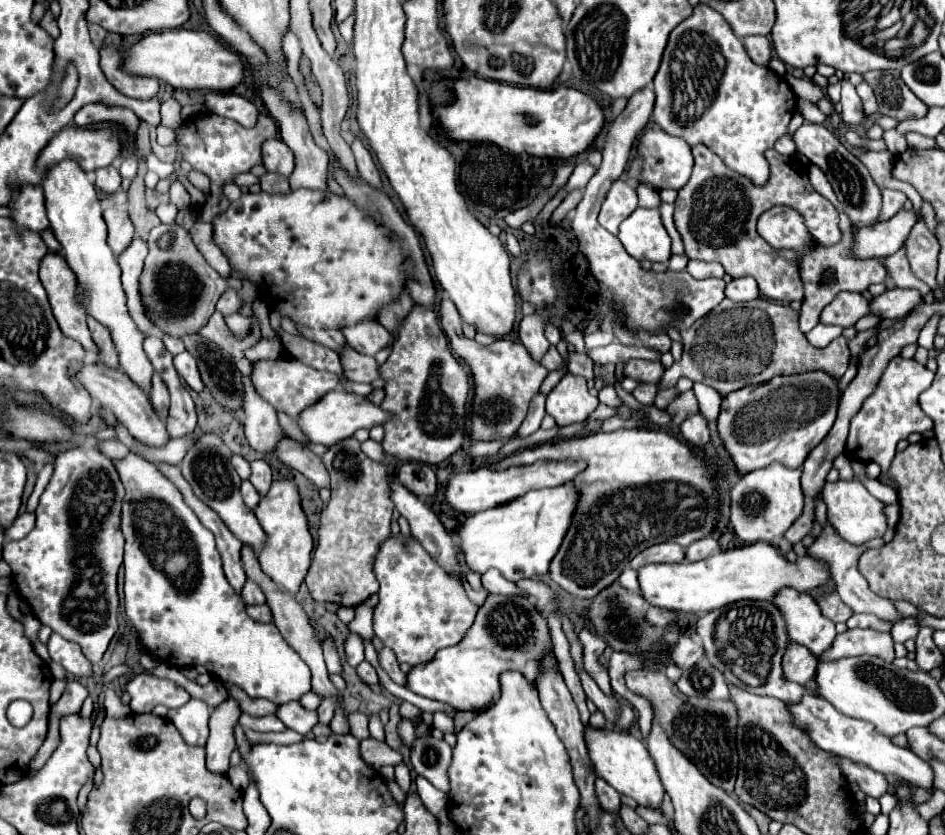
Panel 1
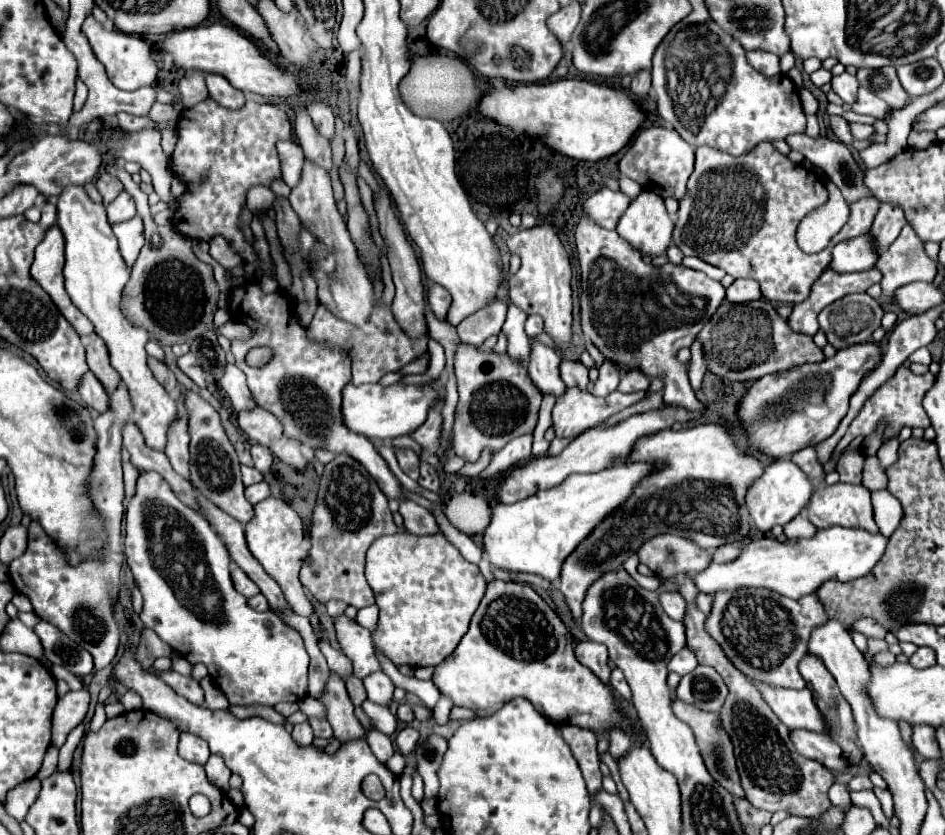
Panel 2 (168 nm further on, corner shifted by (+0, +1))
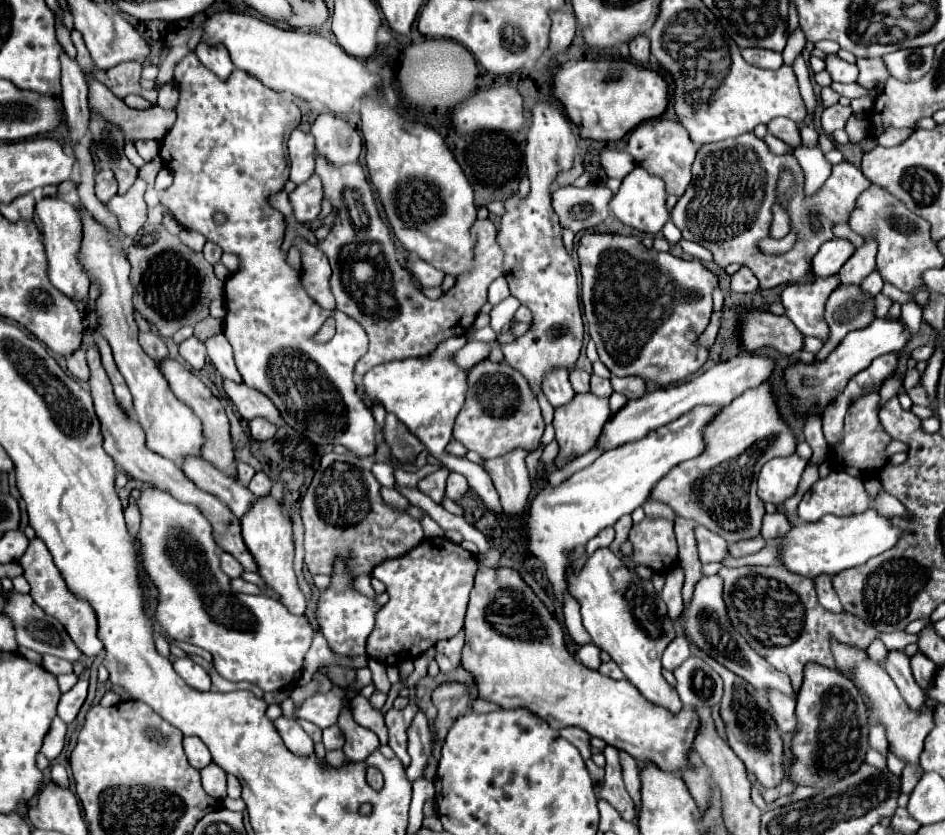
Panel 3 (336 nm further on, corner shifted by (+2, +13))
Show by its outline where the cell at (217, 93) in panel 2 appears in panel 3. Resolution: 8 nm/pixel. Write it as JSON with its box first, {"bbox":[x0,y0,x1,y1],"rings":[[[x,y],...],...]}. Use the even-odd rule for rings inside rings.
{"bbox":[195,43,233,79],"rings":[[[199,43],[195,47],[195,55],[199,57],[199,61],[213,71],[219,79],[227,79],[227,75],[233,71],[233,63],[229,53],[225,51],[225,47],[221,45],[207,45],[207,43]]]}

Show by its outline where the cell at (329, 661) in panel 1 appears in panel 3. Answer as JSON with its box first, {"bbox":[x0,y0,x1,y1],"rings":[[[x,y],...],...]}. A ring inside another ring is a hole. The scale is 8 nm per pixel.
{"bbox":[241,495,305,615],"rings":[[[267,495],[265,499],[257,499],[257,503],[253,503],[253,511],[249,511],[249,515],[245,515],[245,519],[241,519],[241,527],[243,527],[243,531],[241,531],[243,541],[257,563],[257,573],[261,575],[263,583],[279,595],[279,601],[287,607],[289,613],[303,615],[305,613],[305,595],[301,593],[301,589],[297,585],[297,575],[293,571],[291,521],[289,521],[289,517],[285,517],[281,505],[271,495]]]}

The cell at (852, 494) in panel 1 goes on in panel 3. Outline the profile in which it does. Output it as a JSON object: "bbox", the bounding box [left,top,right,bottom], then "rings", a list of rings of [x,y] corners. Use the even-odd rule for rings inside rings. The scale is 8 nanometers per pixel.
{"bbox":[799,471,871,523],"rings":[[[831,471],[825,479],[819,479],[801,499],[799,503],[799,517],[805,519],[807,523],[815,523],[819,521],[823,515],[855,515],[861,513],[869,507],[871,497],[863,487],[861,479],[851,477],[845,471]]]}

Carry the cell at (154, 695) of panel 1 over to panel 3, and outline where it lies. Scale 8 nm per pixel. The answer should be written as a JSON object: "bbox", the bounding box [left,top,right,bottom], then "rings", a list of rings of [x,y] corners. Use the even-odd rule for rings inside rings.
{"bbox":[173,657,211,691],"rings":[[[187,657],[177,659],[177,661],[173,663],[173,667],[175,667],[175,671],[187,681],[189,687],[199,689],[199,691],[209,691],[209,689],[211,689],[211,679],[209,679],[207,671],[205,671],[201,665],[193,663],[191,659],[187,659]]]}

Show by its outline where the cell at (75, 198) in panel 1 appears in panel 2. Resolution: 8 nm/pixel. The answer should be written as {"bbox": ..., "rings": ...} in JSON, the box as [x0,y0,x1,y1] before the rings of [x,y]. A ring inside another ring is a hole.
{"bbox":[57,185,175,451],"rings":[[[67,185],[57,197],[57,225],[65,237],[65,289],[75,307],[95,325],[95,333],[105,341],[111,365],[121,375],[127,385],[135,413],[133,421],[143,431],[147,443],[159,451],[165,447],[167,427],[175,419],[175,399],[155,381],[151,369],[147,367],[145,343],[149,333],[143,327],[133,325],[121,311],[123,289],[129,281],[129,269],[119,255],[117,239],[105,215],[105,205],[95,205],[85,187]]]}

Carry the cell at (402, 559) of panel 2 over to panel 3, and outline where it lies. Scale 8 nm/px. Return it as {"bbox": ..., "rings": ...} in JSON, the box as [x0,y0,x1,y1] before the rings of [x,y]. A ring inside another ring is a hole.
{"bbox":[367,537,479,665],"rings":[[[437,537],[431,541],[425,539],[409,553],[395,557],[395,559],[385,559],[383,563],[375,565],[373,577],[377,577],[379,581],[385,583],[391,599],[377,613],[375,629],[371,631],[371,635],[367,639],[367,655],[385,665],[399,665],[403,661],[415,661],[437,641],[455,637],[463,629],[463,619],[465,619],[469,593],[473,589],[473,579],[475,579],[477,567],[479,565],[471,553],[467,553],[461,545],[457,545],[445,537]]]}

